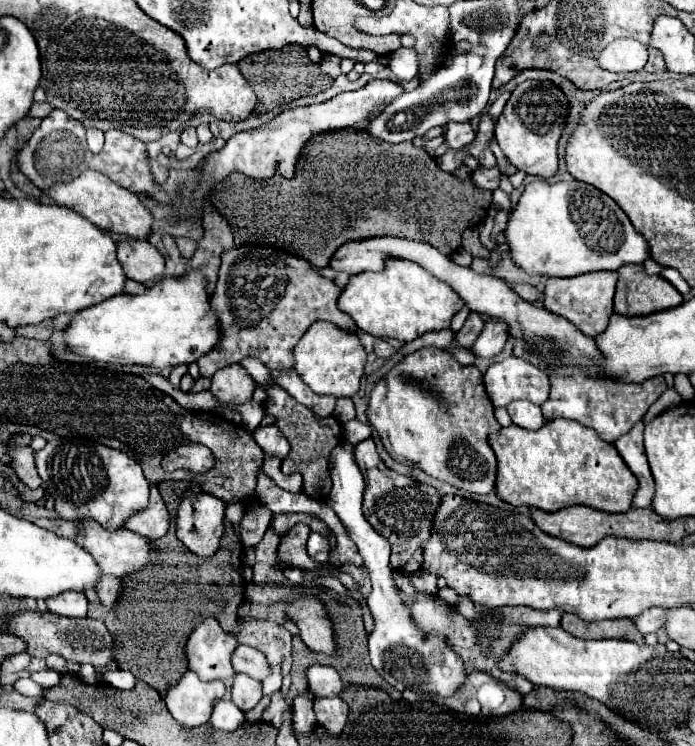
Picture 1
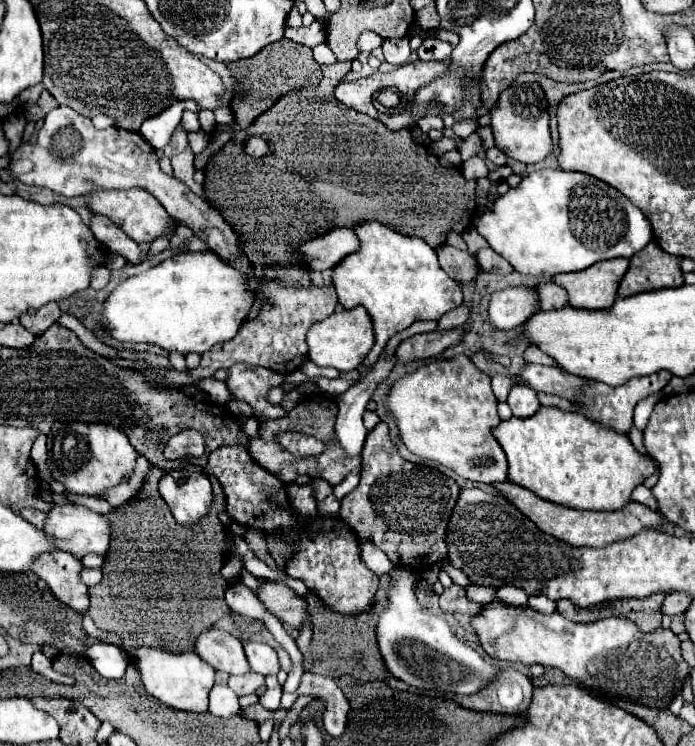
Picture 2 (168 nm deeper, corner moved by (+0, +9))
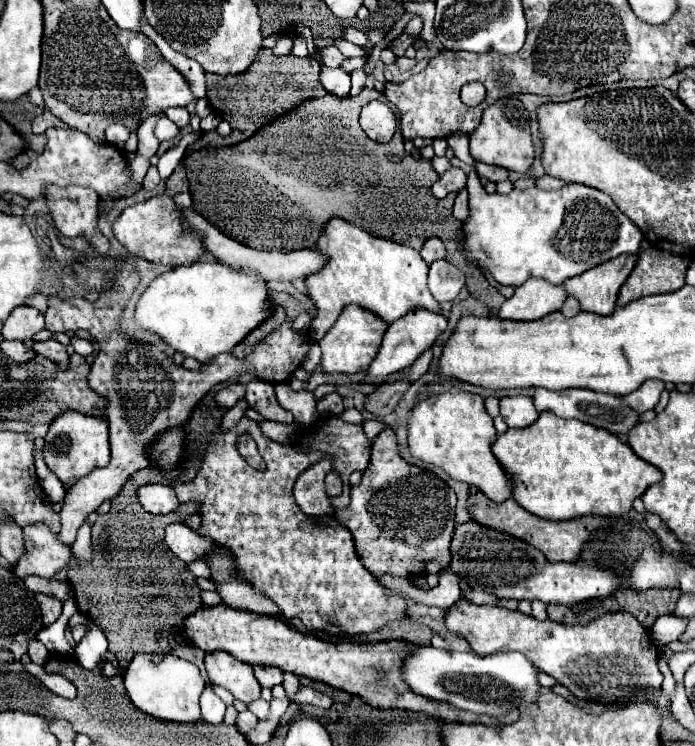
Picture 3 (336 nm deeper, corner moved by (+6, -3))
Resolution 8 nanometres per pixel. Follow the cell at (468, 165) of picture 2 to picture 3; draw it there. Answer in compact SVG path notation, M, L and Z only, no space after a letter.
M451 168L445 174L441 174L439 182L433 188L443 188L443 194L447 192L459 192L467 186L467 174L461 168Z

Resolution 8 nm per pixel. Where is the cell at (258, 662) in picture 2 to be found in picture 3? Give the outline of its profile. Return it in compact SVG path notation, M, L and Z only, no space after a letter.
M253 666L253 672L261 688L273 688L283 682L283 670L275 666Z

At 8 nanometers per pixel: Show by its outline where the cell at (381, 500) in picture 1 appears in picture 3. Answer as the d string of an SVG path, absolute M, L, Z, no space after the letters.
M385 428L373 440L369 466L361 482L351 488L351 504L335 510L335 518L353 534L357 556L373 576L395 574L413 578L449 568L455 492L437 474L407 464L397 452L391 428Z

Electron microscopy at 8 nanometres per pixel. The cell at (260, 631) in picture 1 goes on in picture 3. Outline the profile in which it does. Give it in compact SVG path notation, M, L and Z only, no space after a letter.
M285 674L283 688L285 688L285 692L287 692L287 698L291 698L291 700L293 700L295 692L301 688L301 684L299 684L299 678L297 678L295 674Z

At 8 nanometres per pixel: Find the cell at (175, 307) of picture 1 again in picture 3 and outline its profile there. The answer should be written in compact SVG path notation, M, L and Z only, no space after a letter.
M193 262L189 266L177 266L161 276L157 276L141 294L133 322L141 330L157 334L169 348L181 352L185 358L195 358L199 362L209 362L217 354L231 352L257 324L271 316L271 304L267 296L267 284L257 280L253 272L233 272L225 264L217 262Z

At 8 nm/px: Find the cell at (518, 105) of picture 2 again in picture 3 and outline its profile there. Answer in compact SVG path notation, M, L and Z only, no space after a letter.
M515 96L499 98L491 106L487 106L483 112L483 120L481 120L479 128L469 138L471 138L471 156L475 158L475 162L495 164L495 166L501 166L505 170L525 174L525 172L529 172L529 168L535 160L529 116L527 116L523 102Z

